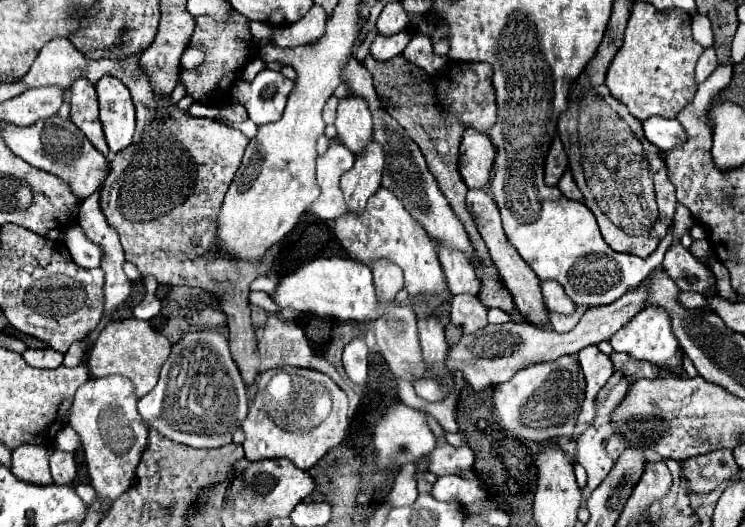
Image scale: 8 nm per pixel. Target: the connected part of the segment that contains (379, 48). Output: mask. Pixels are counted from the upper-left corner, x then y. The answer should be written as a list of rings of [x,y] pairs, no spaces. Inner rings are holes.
[[[408,30],[398,32],[398,34],[394,34],[394,36],[380,36],[380,34],[378,34],[378,36],[374,38],[372,46],[370,46],[370,52],[372,52],[372,56],[374,56],[376,60],[386,62],[386,60],[390,60],[390,58],[394,58],[394,56],[400,56],[402,50],[406,48],[406,44],[410,42],[410,38],[412,38],[412,34],[410,34]]]

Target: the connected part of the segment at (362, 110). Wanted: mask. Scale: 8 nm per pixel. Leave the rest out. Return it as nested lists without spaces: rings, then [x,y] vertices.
[[[348,96],[338,104],[336,130],[340,142],[354,154],[360,156],[372,142],[372,114],[362,98]]]

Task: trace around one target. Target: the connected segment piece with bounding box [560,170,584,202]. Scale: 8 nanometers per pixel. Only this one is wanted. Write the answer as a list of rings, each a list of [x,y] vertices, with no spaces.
[[[566,170],[566,174],[560,178],[560,190],[562,190],[562,192],[566,194],[566,198],[570,198],[570,200],[578,200],[578,202],[584,200],[584,196],[580,194],[580,190],[578,190],[578,186],[576,186],[570,170]]]

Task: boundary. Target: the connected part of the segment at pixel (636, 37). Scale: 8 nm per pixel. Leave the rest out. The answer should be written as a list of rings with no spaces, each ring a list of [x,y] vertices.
[[[634,2],[624,44],[608,68],[606,86],[610,88],[610,94],[626,104],[630,114],[638,120],[650,116],[676,118],[676,114],[694,100],[698,88],[694,66],[704,48],[694,42],[690,22],[692,18],[684,10],[672,8],[658,12],[652,4]]]

